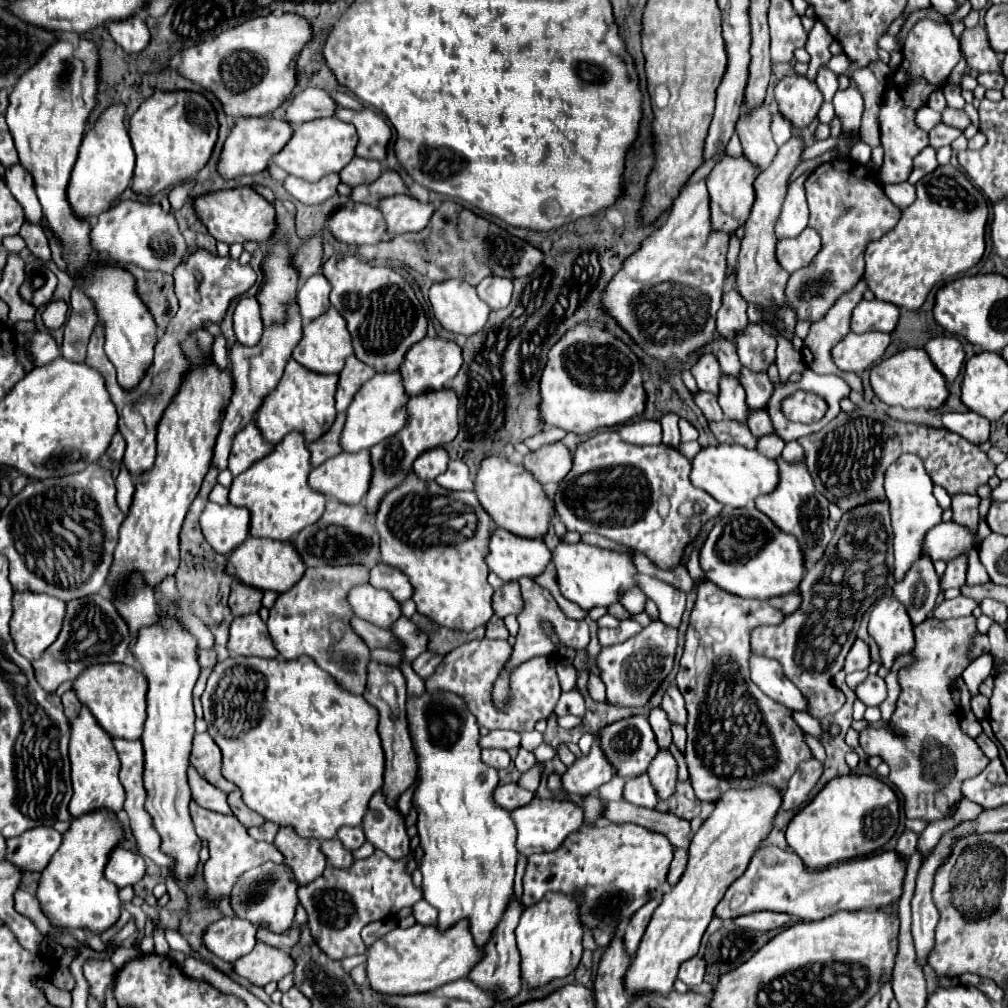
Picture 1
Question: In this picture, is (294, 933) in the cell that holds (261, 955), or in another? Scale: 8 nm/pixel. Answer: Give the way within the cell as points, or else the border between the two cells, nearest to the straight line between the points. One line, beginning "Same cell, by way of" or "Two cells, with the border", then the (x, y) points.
Two cells, with the border (257, 941), (264, 941), (265, 945), (274, 946), (274, 948), (284, 950), (284, 952), (289, 952)

